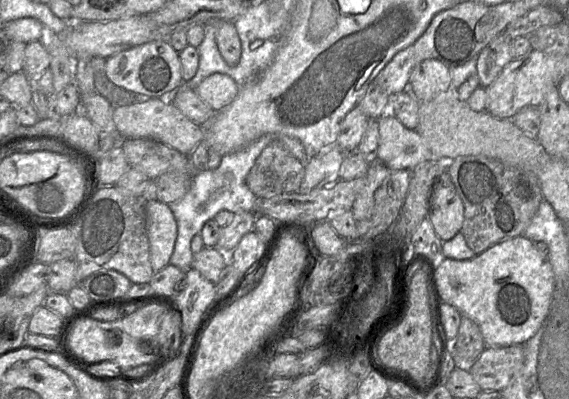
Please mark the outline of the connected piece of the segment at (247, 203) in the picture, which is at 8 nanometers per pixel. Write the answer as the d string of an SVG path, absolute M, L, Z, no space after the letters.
M265 134L247 147L222 156L218 168L197 173L192 178L188 192L181 199L168 204L177 224L177 239L174 252L170 257L170 265L178 267L185 273L192 268L191 241L201 233L204 224L214 219L218 212L226 210L236 214L242 211L253 211L261 214L257 207L258 197L249 189L246 178L256 159L269 144L285 146L292 156L304 164L311 157L303 144L296 138L281 134Z

